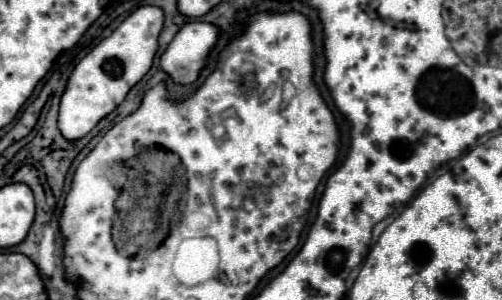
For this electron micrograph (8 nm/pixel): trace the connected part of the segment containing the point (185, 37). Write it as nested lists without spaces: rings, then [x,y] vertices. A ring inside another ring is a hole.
[[[188,22],[184,24],[164,54],[160,56],[160,68],[176,84],[192,84],[198,80],[200,72],[208,64],[210,50],[220,38],[220,30],[208,22]]]

